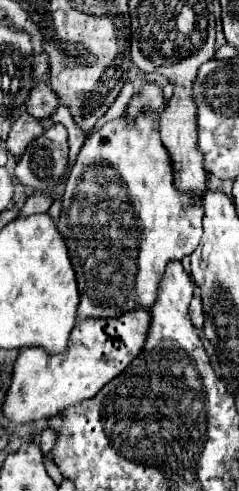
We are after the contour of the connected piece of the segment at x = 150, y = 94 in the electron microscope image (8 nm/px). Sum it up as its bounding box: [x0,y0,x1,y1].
[126,83,164,121]

